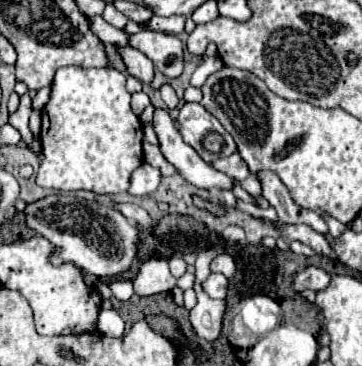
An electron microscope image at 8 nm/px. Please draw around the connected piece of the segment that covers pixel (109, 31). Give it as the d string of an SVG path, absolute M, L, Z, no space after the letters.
M91 17L91 19L89 19L89 27L91 27L91 31L93 31L103 43L127 45L127 35L125 35L121 29L109 25L103 17Z

